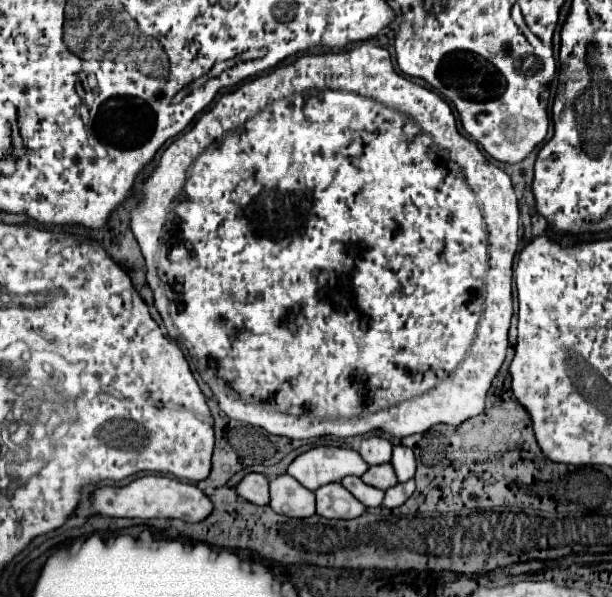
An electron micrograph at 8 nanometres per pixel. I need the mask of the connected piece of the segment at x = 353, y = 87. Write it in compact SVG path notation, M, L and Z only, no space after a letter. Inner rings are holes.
M360 43L358 47L352 47L348 51L306 52L290 65L282 65L268 75L247 80L238 89L224 93L212 105L212 109L202 113L202 117L184 135L180 135L174 143L170 143L170 147L162 153L158 165L142 181L142 193L144 197L132 209L130 227L134 231L134 237L145 259L146 280L150 289L154 291L154 306L162 318L169 337L176 341L184 339L184 342L190 343L194 347L196 359L202 365L208 365L208 371L212 373L206 373L210 377L206 381L212 387L212 391L214 389L228 391L228 393L214 391L214 397L218 399L220 409L230 419L238 419L248 425L258 425L272 435L284 435L288 439L312 439L320 435L334 435L334 437L346 439L354 435L366 435L372 431L382 431L392 437L408 437L414 433L424 433L430 427L440 423L460 425L466 419L476 417L484 411L486 393L500 365L504 363L506 349L508 349L508 329L512 319L513 261L520 242L518 200L510 177L480 153L476 141L458 133L456 119L452 115L450 105L438 93L398 75L392 67L390 53L386 49L370 43ZM220 135L224 135L224 139L220 143L214 143ZM450 157L462 167L464 175Z

